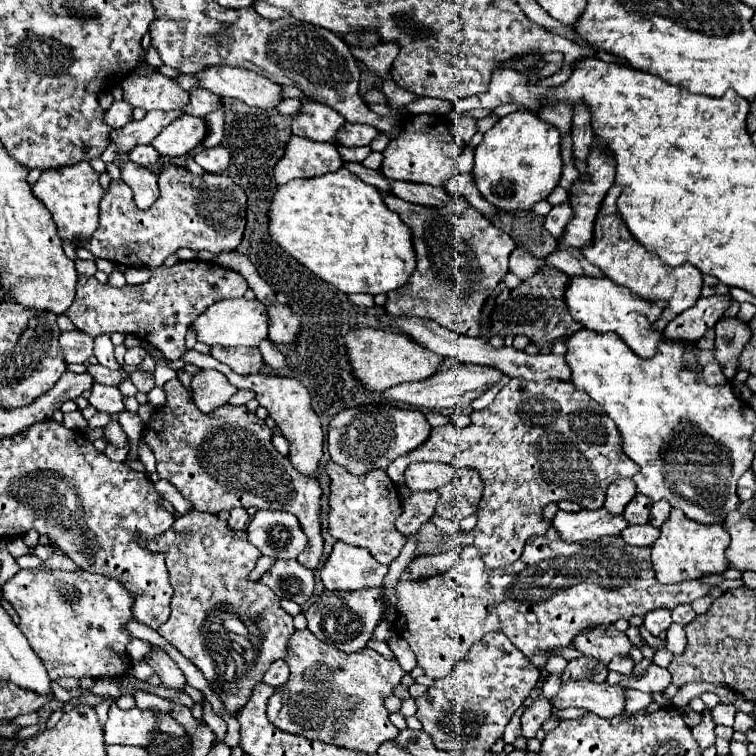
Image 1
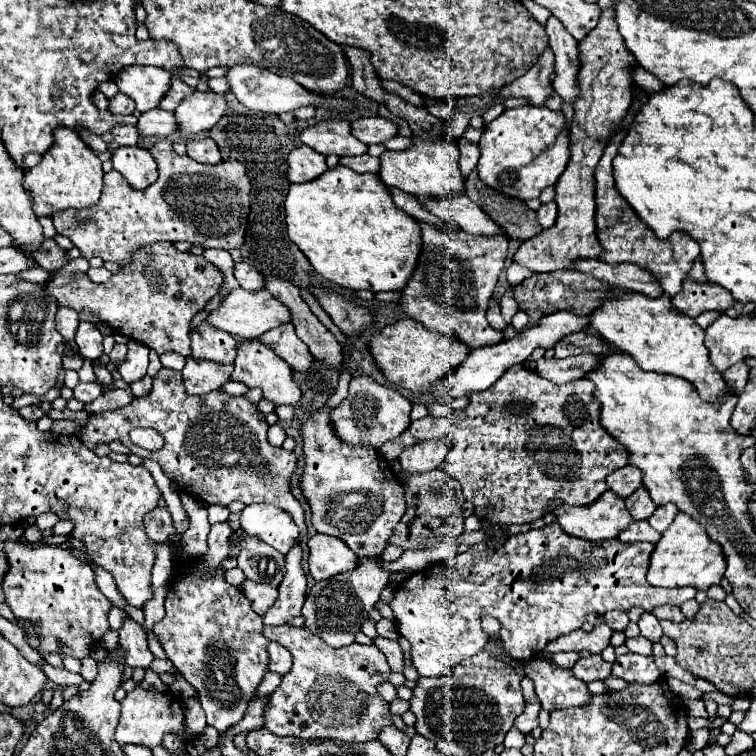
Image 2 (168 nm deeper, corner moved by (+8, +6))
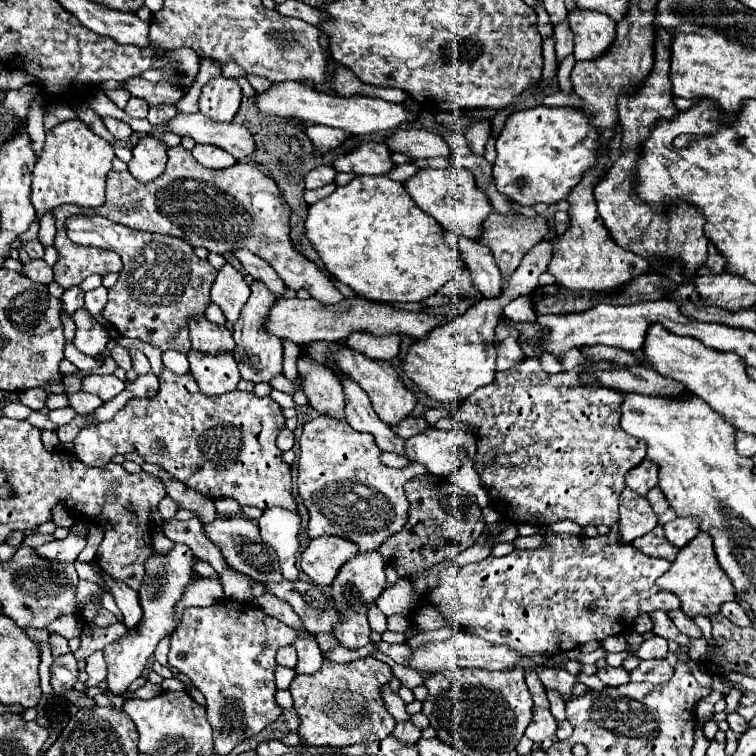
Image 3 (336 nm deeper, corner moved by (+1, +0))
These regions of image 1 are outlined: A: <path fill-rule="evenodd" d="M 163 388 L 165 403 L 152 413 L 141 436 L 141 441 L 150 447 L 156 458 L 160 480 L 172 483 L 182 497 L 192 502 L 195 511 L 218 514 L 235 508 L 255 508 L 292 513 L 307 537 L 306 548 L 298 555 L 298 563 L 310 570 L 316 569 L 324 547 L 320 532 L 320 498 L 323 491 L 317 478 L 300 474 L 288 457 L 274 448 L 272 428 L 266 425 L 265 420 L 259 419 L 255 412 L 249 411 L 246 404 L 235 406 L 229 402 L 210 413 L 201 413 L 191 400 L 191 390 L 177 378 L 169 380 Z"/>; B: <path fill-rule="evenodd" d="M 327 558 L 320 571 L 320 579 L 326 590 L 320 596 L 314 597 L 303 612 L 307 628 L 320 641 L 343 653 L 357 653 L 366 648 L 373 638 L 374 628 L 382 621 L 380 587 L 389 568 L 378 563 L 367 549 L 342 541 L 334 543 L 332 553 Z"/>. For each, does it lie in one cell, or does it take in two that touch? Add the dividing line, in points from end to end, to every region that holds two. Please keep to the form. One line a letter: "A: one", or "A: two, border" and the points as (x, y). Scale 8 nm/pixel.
A: one
B: two, border (379, 587), (374, 586), (355, 590), (326, 590)

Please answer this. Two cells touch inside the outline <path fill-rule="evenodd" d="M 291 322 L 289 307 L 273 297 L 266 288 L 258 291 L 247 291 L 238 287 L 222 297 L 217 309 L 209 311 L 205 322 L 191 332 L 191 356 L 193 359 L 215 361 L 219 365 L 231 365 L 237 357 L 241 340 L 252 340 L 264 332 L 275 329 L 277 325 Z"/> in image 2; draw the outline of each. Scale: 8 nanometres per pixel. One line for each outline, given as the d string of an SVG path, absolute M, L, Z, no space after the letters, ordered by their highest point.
M242 287L233 289L222 297L218 308L209 311L209 315L205 318L205 324L229 333L239 341L260 337L264 332L275 329L277 325L283 325L285 322L291 322L289 307L283 305L277 297L273 297L266 288L260 291L247 291Z
M202 322L202 325L191 332L190 337L193 359L215 361L219 365L234 363L240 341L233 335Z

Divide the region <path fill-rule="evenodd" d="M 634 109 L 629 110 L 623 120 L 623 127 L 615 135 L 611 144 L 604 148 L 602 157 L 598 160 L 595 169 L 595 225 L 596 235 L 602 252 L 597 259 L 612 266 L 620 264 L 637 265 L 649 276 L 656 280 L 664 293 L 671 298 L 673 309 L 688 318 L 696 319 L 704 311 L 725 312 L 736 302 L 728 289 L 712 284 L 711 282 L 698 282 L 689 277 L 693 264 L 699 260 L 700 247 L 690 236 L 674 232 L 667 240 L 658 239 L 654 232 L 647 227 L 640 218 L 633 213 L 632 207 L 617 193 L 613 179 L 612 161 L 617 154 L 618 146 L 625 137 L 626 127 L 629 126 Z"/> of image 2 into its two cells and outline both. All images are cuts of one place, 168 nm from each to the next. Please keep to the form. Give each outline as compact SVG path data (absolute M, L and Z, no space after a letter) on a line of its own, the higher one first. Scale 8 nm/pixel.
M634 109L629 110L623 120L623 127L615 135L611 144L604 148L602 157L598 160L595 169L595 225L596 235L602 252L597 259L609 263L612 266L620 264L637 265L649 276L656 280L664 293L670 298L680 293L684 280L689 277L689 271L693 264L699 260L700 247L690 236L674 232L667 240L658 239L654 232L647 227L640 218L633 213L632 207L617 193L613 179L612 161L617 154L618 146L625 137L626 127L629 126Z
M695 278L684 280L680 293L671 298L673 309L688 318L696 319L704 311L725 312L736 302L728 289L712 284L698 282Z

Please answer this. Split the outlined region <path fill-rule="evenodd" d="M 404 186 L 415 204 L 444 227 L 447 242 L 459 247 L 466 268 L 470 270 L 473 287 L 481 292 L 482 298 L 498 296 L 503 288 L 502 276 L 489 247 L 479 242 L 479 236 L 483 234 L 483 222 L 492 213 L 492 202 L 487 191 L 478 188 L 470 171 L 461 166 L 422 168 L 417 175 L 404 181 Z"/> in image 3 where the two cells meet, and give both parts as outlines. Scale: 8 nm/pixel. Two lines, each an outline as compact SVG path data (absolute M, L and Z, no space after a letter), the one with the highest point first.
M461 166L446 169L422 168L417 175L404 181L404 186L415 204L444 229L479 242L479 236L483 234L483 222L492 213L492 202L487 191L478 188L476 179L469 170Z
M443 229L443 231L447 242L459 247L466 268L470 270L473 287L481 292L482 298L498 296L503 288L502 276L489 247L467 239L463 235L452 233L448 229Z

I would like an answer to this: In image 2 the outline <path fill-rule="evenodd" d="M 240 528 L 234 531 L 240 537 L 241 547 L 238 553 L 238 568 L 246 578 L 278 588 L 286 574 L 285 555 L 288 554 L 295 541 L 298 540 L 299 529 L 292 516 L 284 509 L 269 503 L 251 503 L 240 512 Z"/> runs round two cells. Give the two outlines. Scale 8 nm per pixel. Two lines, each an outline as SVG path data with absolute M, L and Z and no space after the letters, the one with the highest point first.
M251 503L240 512L239 518L239 530L268 543L283 555L287 555L298 540L297 525L292 516L280 507L269 503Z
M241 530L234 533L241 540L242 550L236 561L245 577L259 584L278 588L286 574L285 555L257 537L249 537Z

